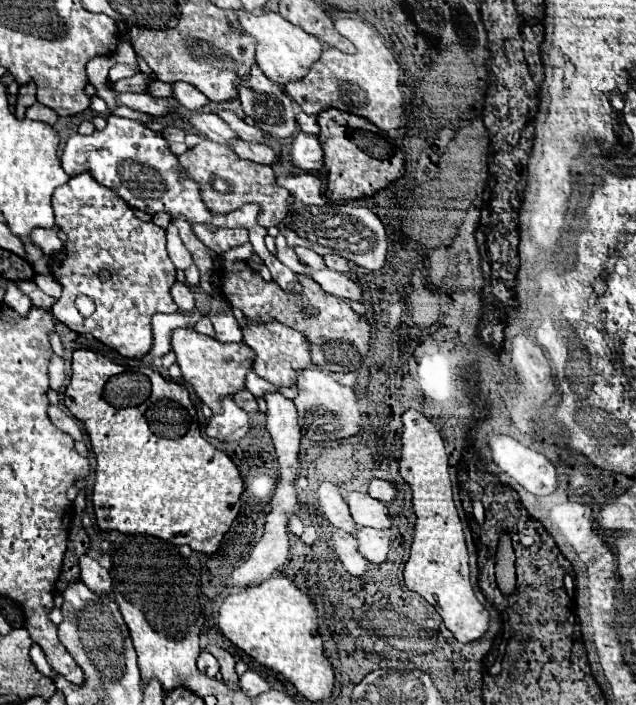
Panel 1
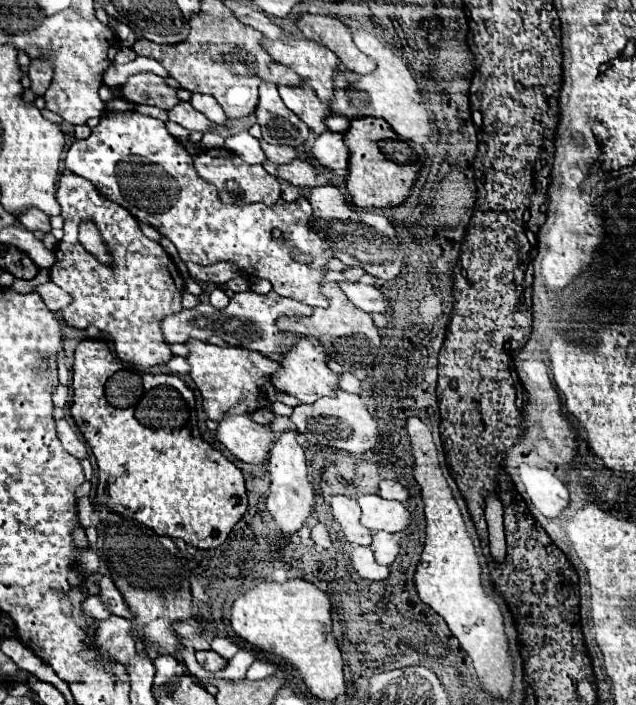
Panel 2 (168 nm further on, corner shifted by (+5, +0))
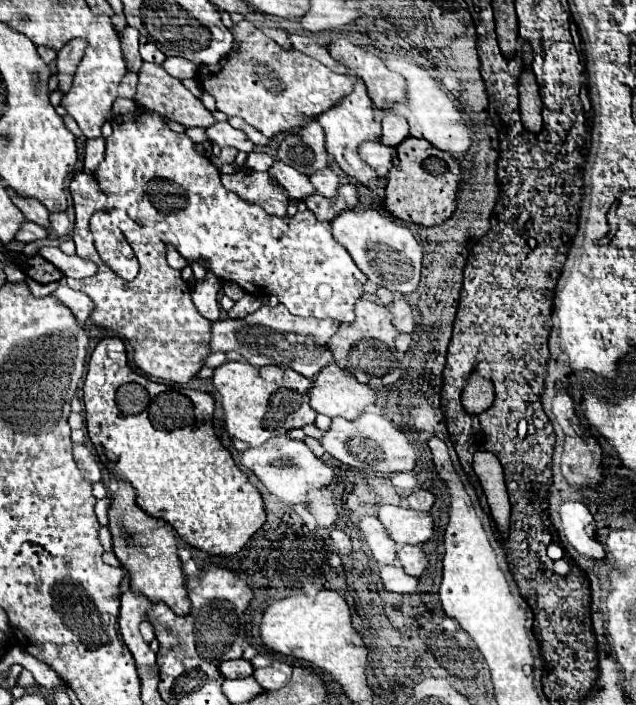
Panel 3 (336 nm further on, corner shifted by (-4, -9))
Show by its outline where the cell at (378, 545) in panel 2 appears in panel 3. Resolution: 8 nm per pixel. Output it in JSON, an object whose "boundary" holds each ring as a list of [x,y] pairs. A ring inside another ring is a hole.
{"boundary":[[[403,545],[397,551],[397,559],[403,565],[403,569],[413,577],[421,577],[423,571],[427,569],[427,565],[429,565],[429,559],[423,553],[423,549],[421,547],[413,547],[413,545]]]}

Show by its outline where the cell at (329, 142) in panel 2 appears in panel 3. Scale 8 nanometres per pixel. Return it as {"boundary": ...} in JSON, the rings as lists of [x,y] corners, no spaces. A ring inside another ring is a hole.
{"boundary":[[[363,143],[359,155],[363,157],[365,163],[369,163],[379,173],[379,177],[385,179],[389,173],[389,165],[393,165],[393,157],[397,155],[397,149],[381,143]]]}

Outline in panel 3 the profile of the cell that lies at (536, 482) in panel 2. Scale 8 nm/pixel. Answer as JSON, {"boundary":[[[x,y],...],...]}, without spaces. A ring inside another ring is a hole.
{"boundary":[[[567,501],[561,505],[559,513],[561,513],[565,537],[577,549],[577,553],[595,561],[603,561],[605,549],[597,541],[597,525],[589,509],[583,503]]]}

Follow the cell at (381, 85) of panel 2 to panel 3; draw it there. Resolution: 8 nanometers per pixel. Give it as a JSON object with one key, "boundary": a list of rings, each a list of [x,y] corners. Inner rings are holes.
{"boundary":[[[401,57],[401,63],[395,59],[387,59],[387,65],[393,71],[401,71],[401,75],[407,79],[407,95],[409,95],[409,101],[393,105],[391,113],[399,113],[399,115],[407,117],[413,137],[425,139],[441,151],[467,153],[473,145],[473,131],[471,131],[471,123],[467,123],[459,103],[439,87],[439,83],[429,75],[427,69],[423,69],[415,63],[409,63],[403,57]]]}

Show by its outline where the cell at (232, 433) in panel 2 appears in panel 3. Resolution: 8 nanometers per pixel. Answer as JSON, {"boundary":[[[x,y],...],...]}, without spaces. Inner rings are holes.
{"boundary":[[[273,437],[265,445],[247,449],[241,453],[241,463],[251,469],[259,481],[285,505],[297,507],[297,505],[307,505],[307,493],[311,489],[323,489],[333,483],[335,471],[321,459],[317,459],[311,449],[303,441],[295,441],[291,437]]]}

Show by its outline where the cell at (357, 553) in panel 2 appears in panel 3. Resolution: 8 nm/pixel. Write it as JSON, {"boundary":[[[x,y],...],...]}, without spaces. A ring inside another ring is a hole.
{"boundary":[[[383,565],[381,567],[381,579],[383,585],[393,593],[417,593],[417,577],[407,575],[401,565]]]}

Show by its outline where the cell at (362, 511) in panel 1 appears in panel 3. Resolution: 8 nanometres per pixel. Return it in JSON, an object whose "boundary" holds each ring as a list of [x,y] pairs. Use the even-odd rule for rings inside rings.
{"boundary":[[[385,505],[379,509],[379,519],[399,545],[421,545],[433,535],[433,517],[423,511]]]}

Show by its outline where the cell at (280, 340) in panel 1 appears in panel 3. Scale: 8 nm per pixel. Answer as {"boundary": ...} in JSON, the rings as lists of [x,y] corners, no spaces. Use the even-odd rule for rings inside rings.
{"boundary":[[[337,363],[327,365],[313,381],[315,387],[309,389],[311,407],[327,417],[353,421],[377,401],[369,385],[361,385],[351,371],[341,369]]]}

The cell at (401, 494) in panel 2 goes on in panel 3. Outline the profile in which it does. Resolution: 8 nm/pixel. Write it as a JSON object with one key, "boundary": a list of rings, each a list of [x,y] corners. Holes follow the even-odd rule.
{"boundary":[[[419,489],[419,491],[411,493],[411,495],[407,495],[407,503],[409,503],[409,507],[413,507],[417,511],[429,511],[433,507],[433,503],[435,503],[435,495],[431,491]]]}

